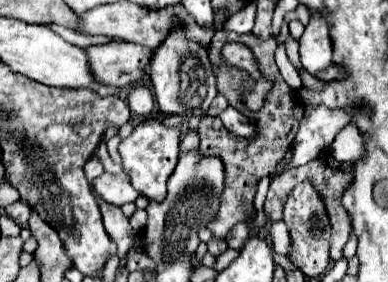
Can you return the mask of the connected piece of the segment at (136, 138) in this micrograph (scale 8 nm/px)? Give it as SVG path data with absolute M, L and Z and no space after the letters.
M147 119L133 129L133 133L121 141L119 153L123 159L123 171L129 175L131 185L151 201L163 201L167 195L167 179L171 177L179 159L179 129L165 127L157 119Z

